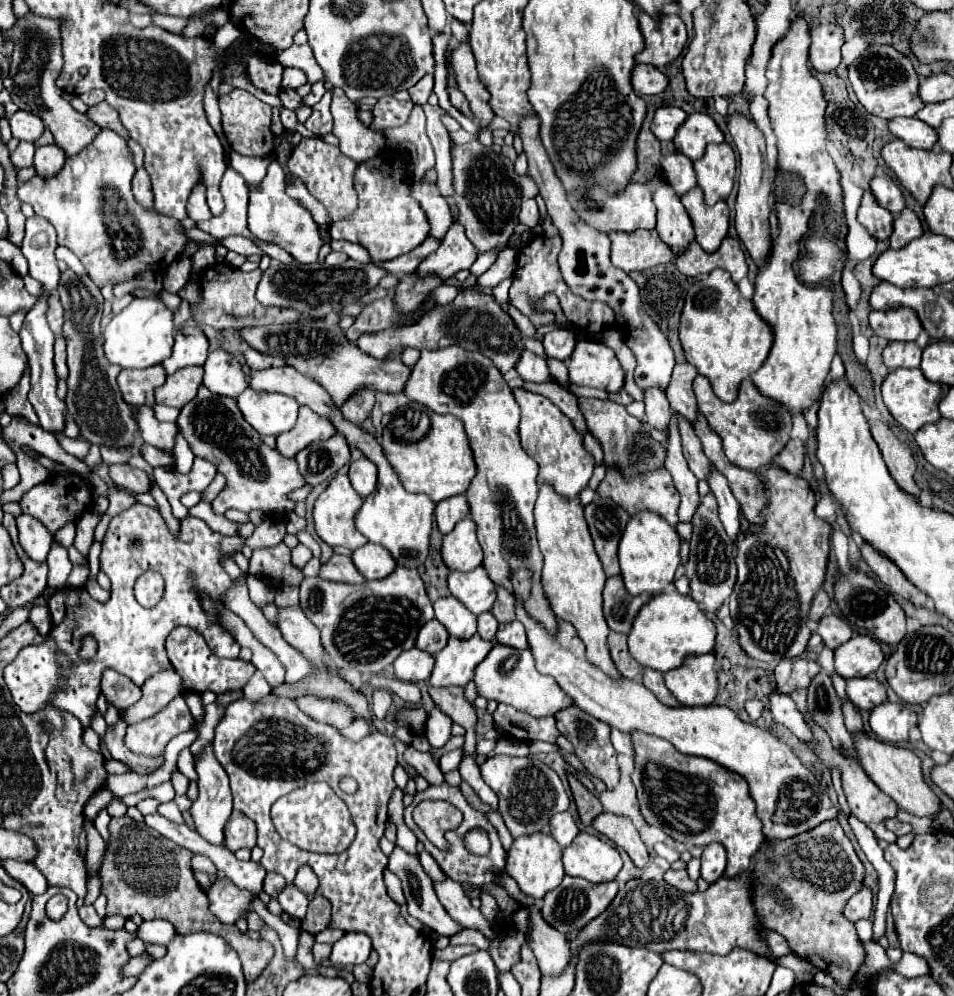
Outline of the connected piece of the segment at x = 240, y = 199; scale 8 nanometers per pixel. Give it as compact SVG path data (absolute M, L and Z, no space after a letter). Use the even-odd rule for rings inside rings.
M227 167L221 179L221 195L225 201L225 209L217 219L199 221L197 229L213 235L213 237L229 237L243 235L255 239L247 227L247 207L249 207L249 187L243 177Z

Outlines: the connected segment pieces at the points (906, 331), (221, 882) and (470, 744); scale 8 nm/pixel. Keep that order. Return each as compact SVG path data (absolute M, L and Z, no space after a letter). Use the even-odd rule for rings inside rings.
M909 307L889 309L889 311L871 311L869 325L875 335L887 341L915 341L923 331L923 325L917 313Z
M217 879L211 885L211 889L207 891L207 897L209 897L209 909L211 909L211 913L219 921L233 925L239 915L247 915L249 901L255 895L253 893L245 893L243 889L237 889L227 879Z
M429 687L429 695L433 697L435 705L441 707L443 713L447 713L455 723L463 725L467 729L465 735L465 751L471 755L475 751L475 725L477 725L477 711L471 701L465 699L463 687L445 687L445 689L433 689Z

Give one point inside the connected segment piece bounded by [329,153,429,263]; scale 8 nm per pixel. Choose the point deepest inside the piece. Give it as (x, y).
(388, 223)

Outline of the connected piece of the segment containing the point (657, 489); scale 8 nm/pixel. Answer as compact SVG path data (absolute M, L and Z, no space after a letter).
M609 469L605 479L601 481L601 485L597 487L597 493L601 497L609 497L609 499L621 503L621 507L629 515L637 515L641 511L653 511L659 517L663 517L671 527L675 527L679 523L679 519L677 519L679 493L673 487L673 481L671 481L671 475L667 469L661 469L661 473L649 473L649 477L635 477L635 481L621 481L621 473L613 473L613 469Z

